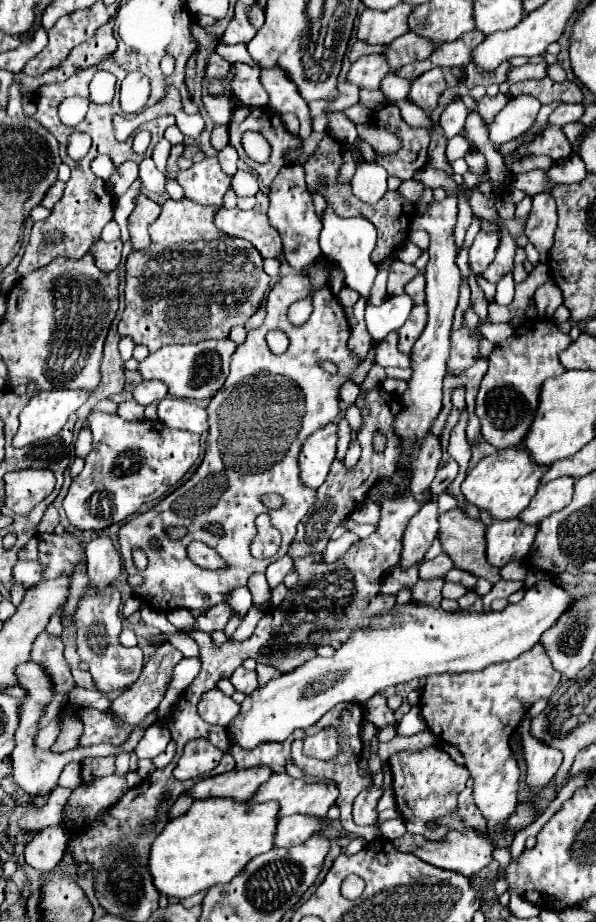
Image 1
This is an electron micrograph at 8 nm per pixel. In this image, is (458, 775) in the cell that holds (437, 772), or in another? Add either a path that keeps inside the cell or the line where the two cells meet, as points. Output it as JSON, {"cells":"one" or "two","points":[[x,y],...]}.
{"cells":"one","points":[[448,769]]}

